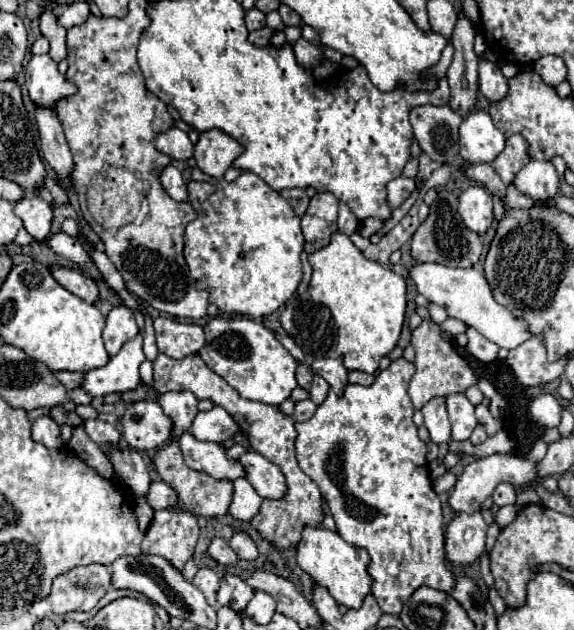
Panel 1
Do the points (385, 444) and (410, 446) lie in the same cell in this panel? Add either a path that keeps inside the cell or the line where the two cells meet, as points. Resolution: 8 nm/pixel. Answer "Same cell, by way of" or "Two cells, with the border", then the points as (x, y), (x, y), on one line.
Same cell, by way of (410, 436)

